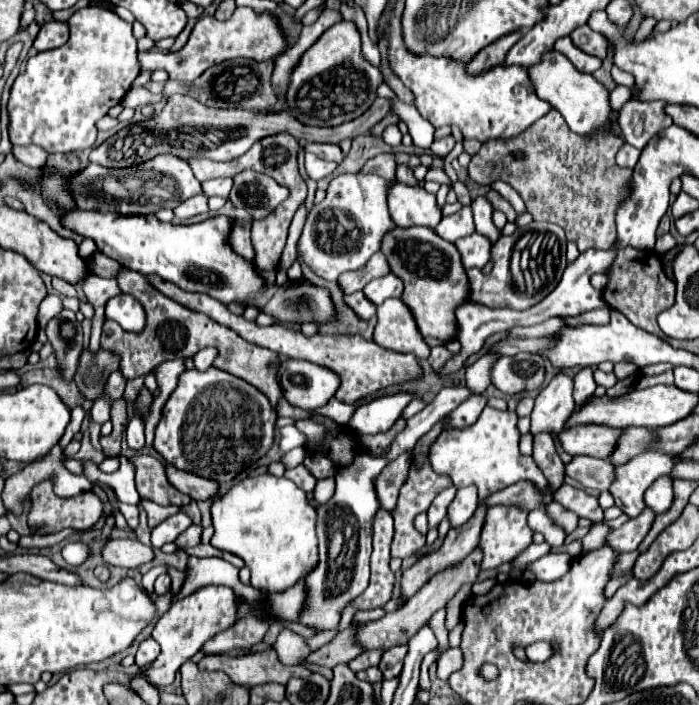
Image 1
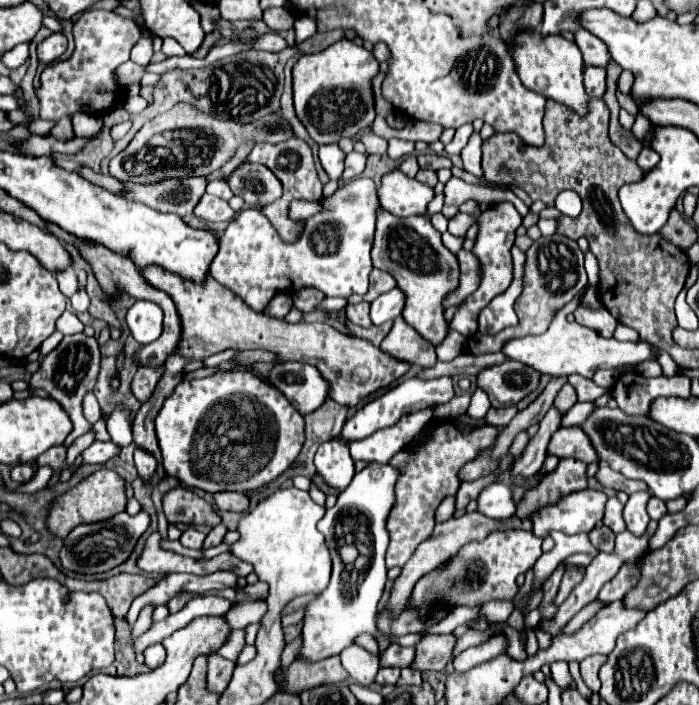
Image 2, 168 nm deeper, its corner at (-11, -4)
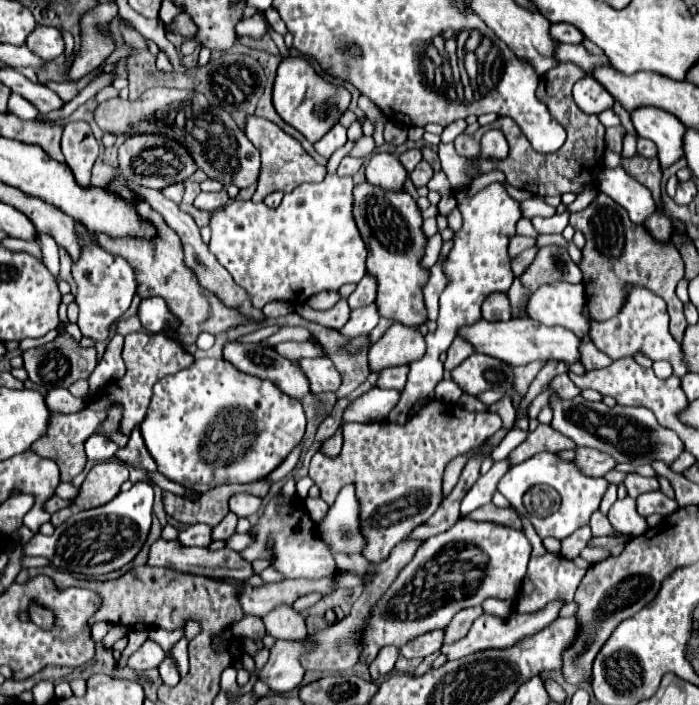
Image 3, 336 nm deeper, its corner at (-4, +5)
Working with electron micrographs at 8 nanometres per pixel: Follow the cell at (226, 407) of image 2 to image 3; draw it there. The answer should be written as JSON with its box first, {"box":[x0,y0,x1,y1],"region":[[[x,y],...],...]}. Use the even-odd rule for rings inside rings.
{"box":[140,359,306,493],"region":[[[198,359],[192,367],[188,369],[182,369],[174,375],[168,375],[164,379],[160,379],[156,385],[154,385],[154,395],[152,395],[152,401],[148,405],[148,413],[146,413],[146,419],[144,423],[140,425],[140,433],[142,433],[142,439],[152,455],[152,459],[156,461],[158,465],[158,471],[168,477],[170,481],[176,481],[180,483],[182,487],[186,489],[192,489],[196,493],[206,493],[218,485],[230,485],[230,483],[254,483],[254,481],[260,481],[264,477],[268,477],[288,455],[290,451],[302,441],[304,437],[304,431],[306,431],[306,415],[304,415],[304,407],[298,399],[292,399],[288,395],[284,395],[278,387],[274,387],[270,381],[264,381],[264,379],[258,379],[258,377],[252,377],[248,373],[242,373],[238,371],[232,363],[224,361],[224,359]]]}

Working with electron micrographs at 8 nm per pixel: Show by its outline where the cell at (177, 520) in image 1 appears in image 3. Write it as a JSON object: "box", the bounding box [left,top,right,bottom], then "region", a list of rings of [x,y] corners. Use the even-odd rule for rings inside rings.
{"box":[178,523,212,547],"region":[[[206,523],[188,525],[178,533],[182,547],[208,547],[212,543],[212,529]]]}

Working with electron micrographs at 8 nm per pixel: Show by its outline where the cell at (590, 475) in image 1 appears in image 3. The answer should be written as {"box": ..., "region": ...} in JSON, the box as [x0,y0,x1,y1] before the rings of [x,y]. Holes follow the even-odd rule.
{"box":[624,473,658,497],"region":[[[630,473],[628,477],[626,477],[626,481],[624,481],[624,485],[626,485],[626,489],[628,489],[628,495],[630,497],[638,497],[640,493],[644,493],[644,491],[652,491],[652,489],[658,489],[658,479],[650,479],[650,477],[640,477],[640,475],[636,475],[636,473]]]}

